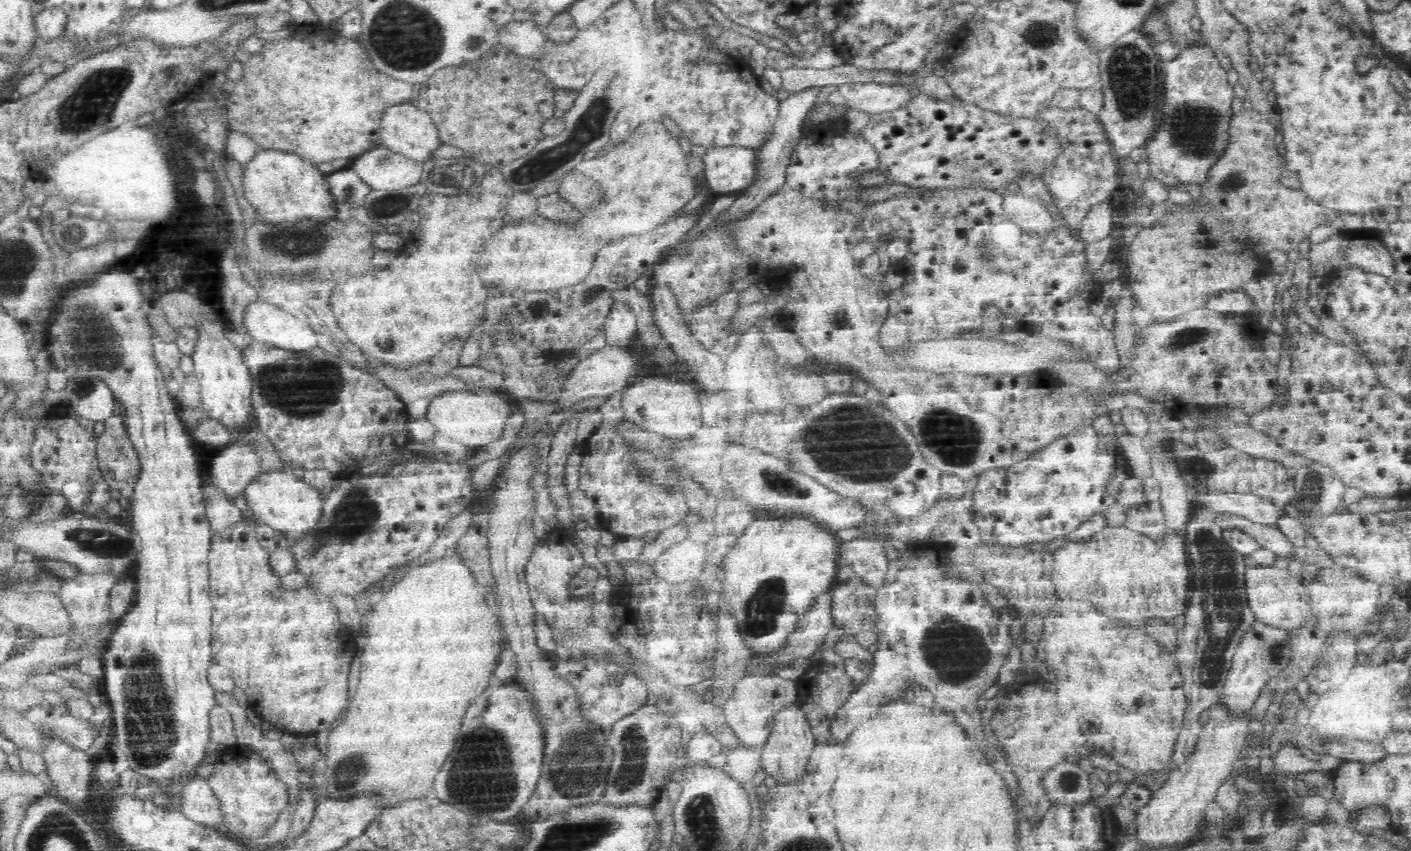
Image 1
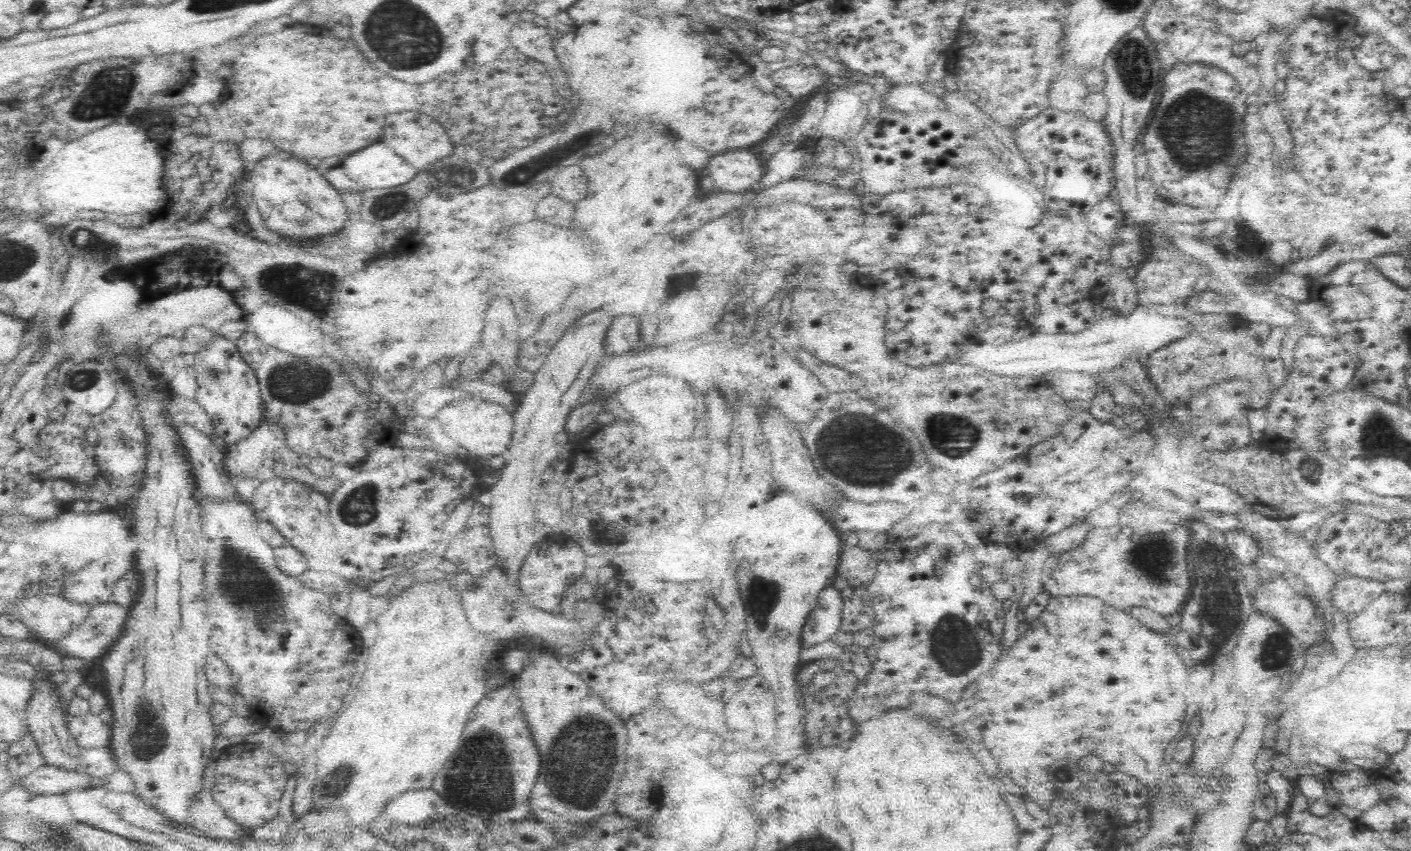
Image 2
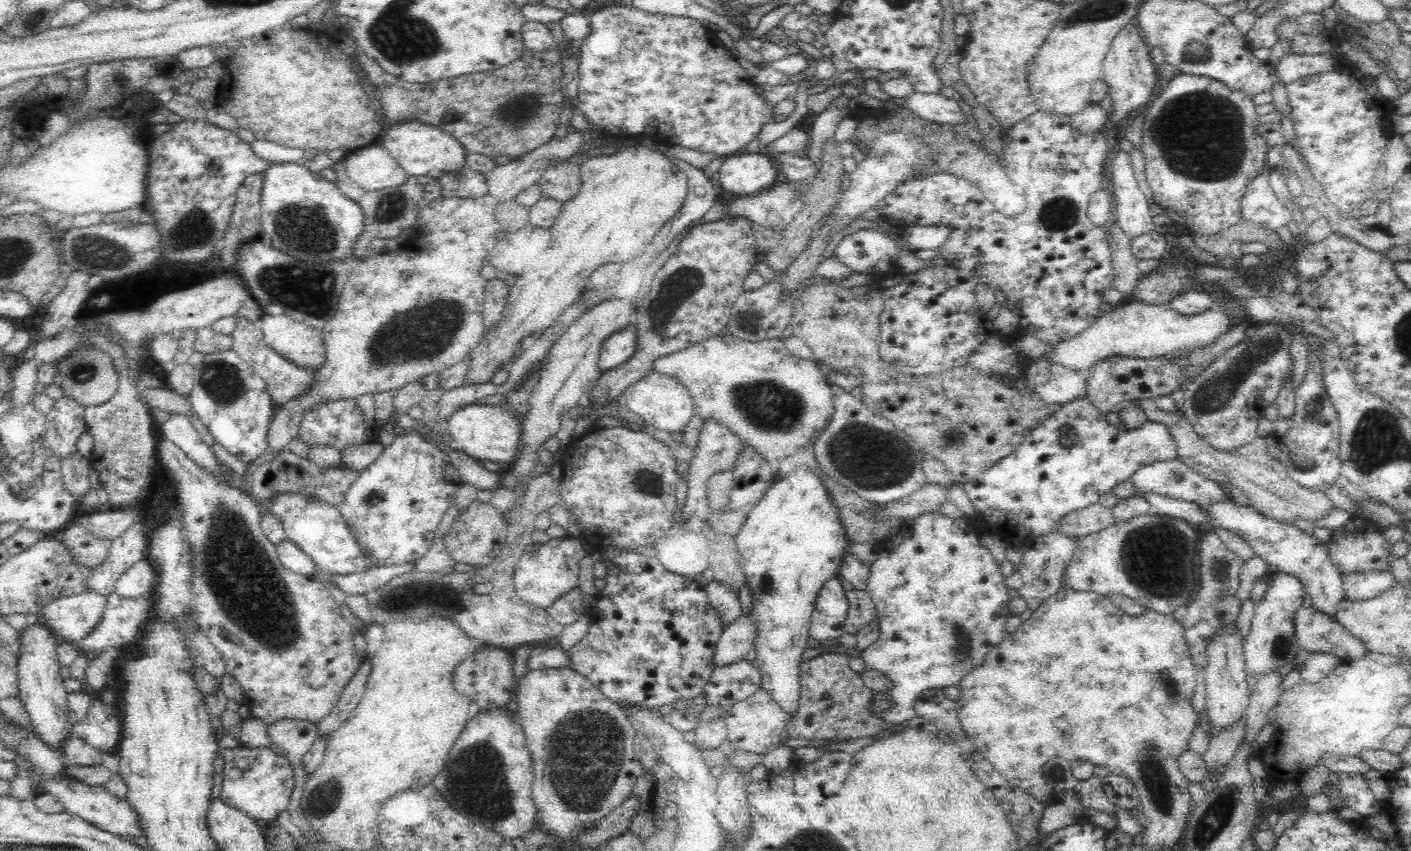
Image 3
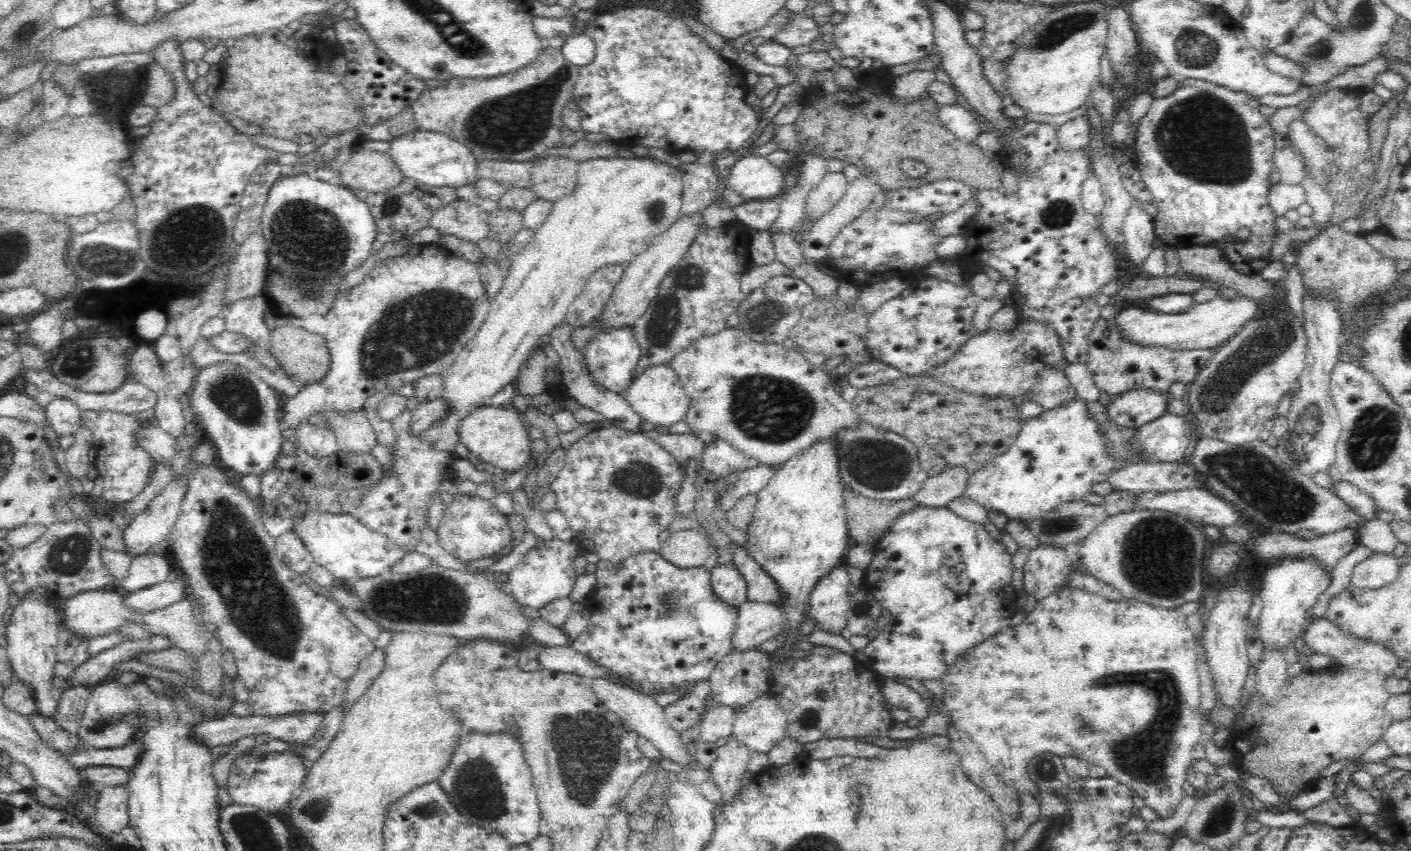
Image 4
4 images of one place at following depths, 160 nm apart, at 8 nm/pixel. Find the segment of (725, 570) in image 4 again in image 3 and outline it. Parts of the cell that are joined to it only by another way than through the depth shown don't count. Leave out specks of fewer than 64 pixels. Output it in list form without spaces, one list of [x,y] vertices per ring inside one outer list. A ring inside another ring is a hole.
[[[713,580],[708,582],[706,590],[708,602],[718,614],[722,630],[741,618],[742,606],[736,591]]]

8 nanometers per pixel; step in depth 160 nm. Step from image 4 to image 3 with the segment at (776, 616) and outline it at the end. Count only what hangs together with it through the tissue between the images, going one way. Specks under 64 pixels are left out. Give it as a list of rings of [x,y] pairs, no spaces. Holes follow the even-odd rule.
[[[741,616],[720,634],[712,654],[712,670],[752,655],[756,627],[750,616]]]

